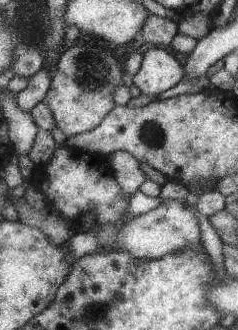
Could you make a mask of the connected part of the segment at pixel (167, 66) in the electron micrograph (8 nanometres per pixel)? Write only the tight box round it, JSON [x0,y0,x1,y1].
[130,48,182,95]

